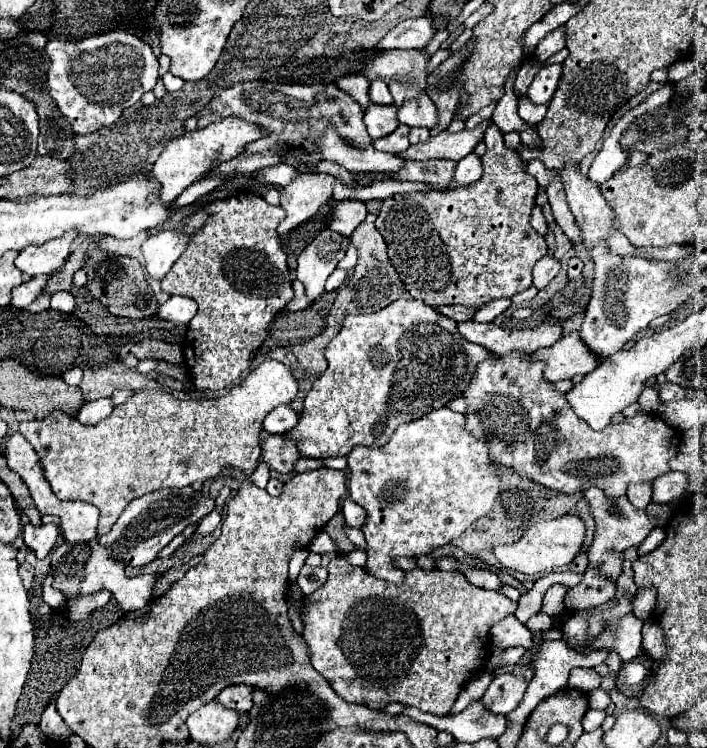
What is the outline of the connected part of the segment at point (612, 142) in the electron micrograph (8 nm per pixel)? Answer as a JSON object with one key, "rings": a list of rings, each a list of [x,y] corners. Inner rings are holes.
{"rings":[[[629,111],[625,113],[611,129],[609,137],[603,141],[603,149],[597,153],[597,157],[593,159],[591,163],[591,169],[589,169],[589,179],[595,181],[597,185],[603,185],[617,169],[621,169],[627,161],[625,153],[621,151],[619,147],[619,137],[627,125],[627,119],[635,119],[637,113],[635,111]]]}

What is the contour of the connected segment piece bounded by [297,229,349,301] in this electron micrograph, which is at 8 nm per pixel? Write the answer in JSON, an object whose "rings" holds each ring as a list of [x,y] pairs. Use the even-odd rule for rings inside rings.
{"rings":[[[331,229],[321,231],[299,255],[297,279],[305,285],[309,301],[315,301],[325,291],[327,277],[345,257],[349,239]]]}

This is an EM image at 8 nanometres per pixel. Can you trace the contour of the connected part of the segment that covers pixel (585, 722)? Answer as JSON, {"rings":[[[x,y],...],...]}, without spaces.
{"rings":[[[589,709],[582,720],[582,727],[584,731],[591,732],[595,731],[595,729],[600,728],[605,717],[605,711]]]}

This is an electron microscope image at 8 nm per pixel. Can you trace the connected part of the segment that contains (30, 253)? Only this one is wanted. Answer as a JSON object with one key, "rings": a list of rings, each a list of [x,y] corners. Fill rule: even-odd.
{"rings":[[[65,233],[63,237],[49,239],[43,245],[29,245],[15,259],[15,267],[31,277],[59,273],[73,247],[79,243],[77,237],[77,233]]]}

